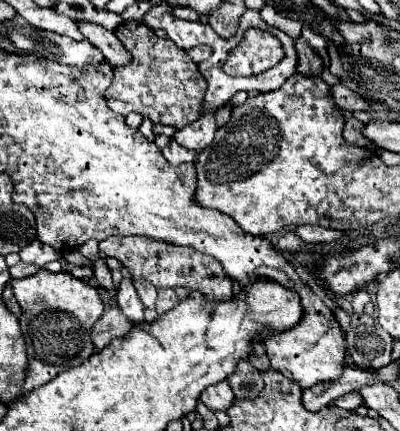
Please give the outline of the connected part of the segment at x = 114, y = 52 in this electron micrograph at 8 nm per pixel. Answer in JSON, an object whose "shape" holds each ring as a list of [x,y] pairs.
{"shape":[[[79,21],[79,29],[85,35],[85,39],[89,39],[95,47],[99,47],[103,51],[103,55],[111,67],[129,65],[129,59],[133,59],[129,55],[129,51],[125,51],[125,47],[121,45],[121,41],[115,37],[113,31],[107,31],[101,25],[93,25],[87,21]]]}

